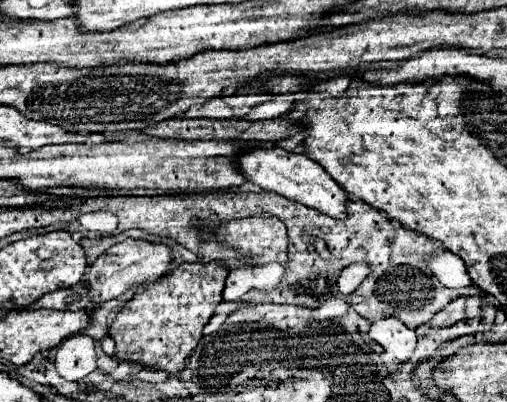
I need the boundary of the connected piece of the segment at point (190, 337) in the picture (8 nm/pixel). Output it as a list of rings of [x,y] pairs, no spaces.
[[[184,263],[158,283],[136,293],[114,317],[110,337],[116,343],[114,359],[138,363],[148,369],[174,375],[186,367],[186,359],[202,339],[202,329],[222,301],[228,269],[218,263]]]

